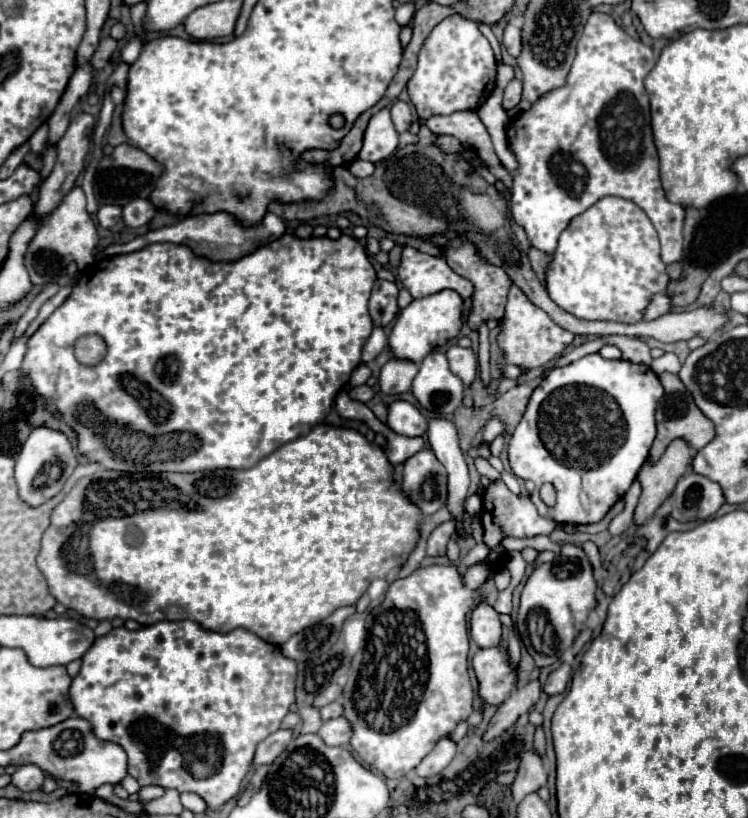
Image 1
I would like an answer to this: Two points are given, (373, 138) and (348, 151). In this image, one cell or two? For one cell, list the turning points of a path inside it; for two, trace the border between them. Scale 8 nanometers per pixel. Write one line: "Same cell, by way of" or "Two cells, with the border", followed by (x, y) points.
Two cells, with the border (358, 158), (359, 152), (362, 150), (363, 147), (364, 133), (366, 132), (369, 120), (371, 118)

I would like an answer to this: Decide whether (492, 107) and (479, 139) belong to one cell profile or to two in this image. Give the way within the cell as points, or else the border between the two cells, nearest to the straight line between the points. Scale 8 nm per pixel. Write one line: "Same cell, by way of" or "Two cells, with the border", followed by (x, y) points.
Two cells, with the border (477, 111), (482, 123), (484, 123), (490, 134), (497, 157), (513, 174)

